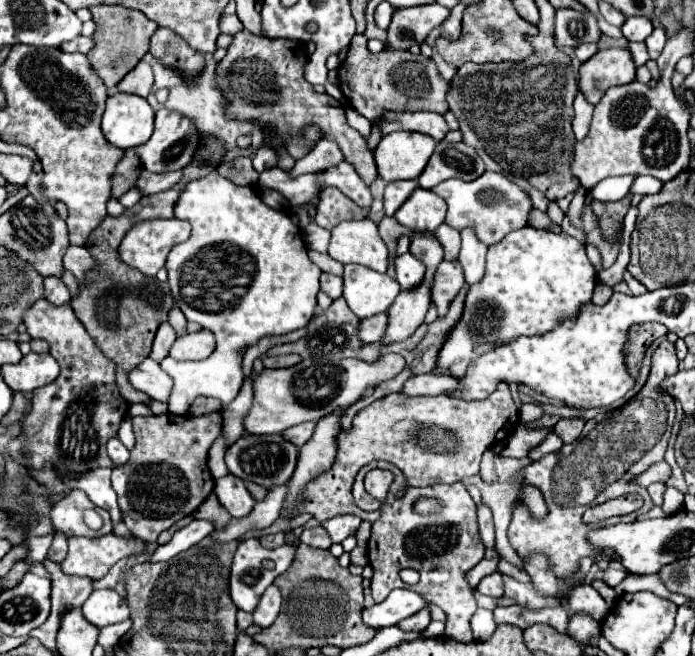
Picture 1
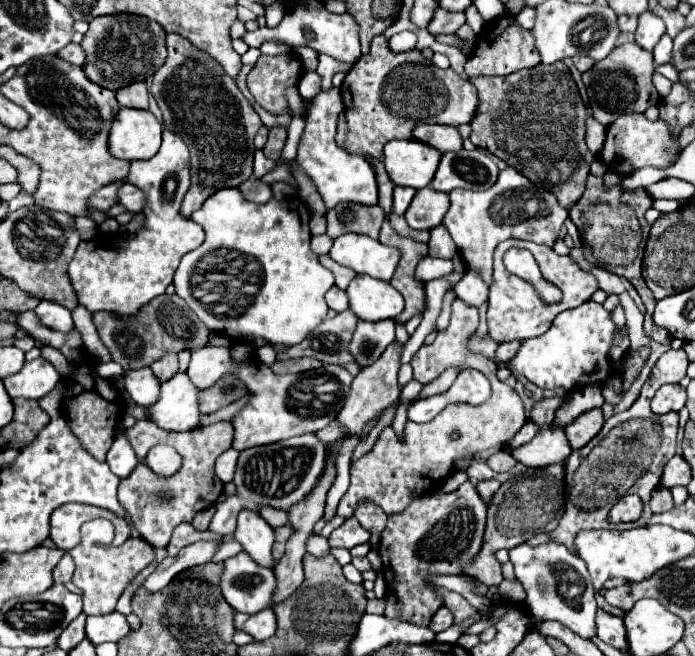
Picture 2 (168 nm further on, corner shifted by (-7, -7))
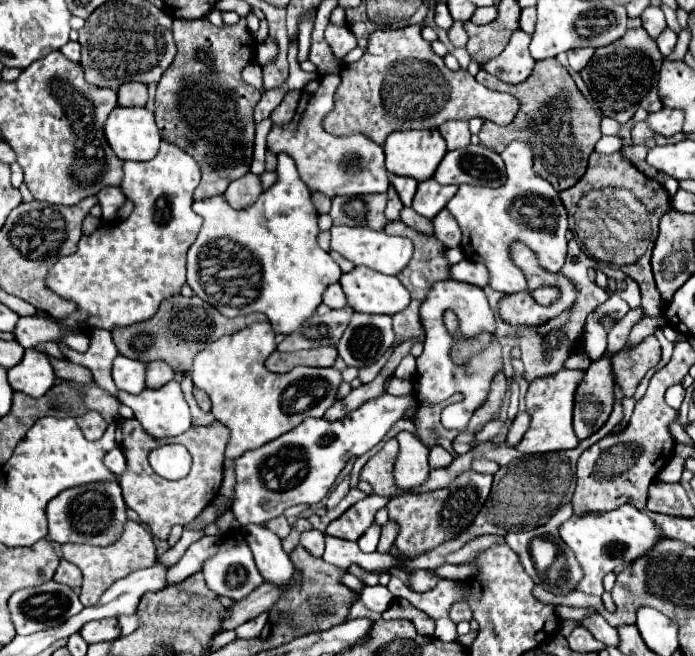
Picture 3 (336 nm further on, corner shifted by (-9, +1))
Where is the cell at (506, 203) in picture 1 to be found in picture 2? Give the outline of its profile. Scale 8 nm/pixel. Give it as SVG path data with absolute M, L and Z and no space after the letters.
M513 168L501 170L499 180L489 190L473 192L457 188L449 192L449 198L451 208L445 214L443 226L449 230L453 242L457 244L467 268L477 268L487 284L491 284L493 250L499 242L519 238L553 246L559 228L567 218L567 210L559 206L557 198L551 192L537 188L533 182L529 182Z

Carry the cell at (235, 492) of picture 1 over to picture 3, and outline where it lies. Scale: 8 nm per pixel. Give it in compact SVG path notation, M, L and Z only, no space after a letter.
M257 524L245 526L243 532L249 548L253 550L255 564L263 580L273 586L285 588L293 578L295 566L289 560L289 554L281 548L281 540L265 526L257 526Z

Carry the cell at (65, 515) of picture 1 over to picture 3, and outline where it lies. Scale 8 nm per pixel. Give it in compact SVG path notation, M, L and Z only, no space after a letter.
M117 482L105 484L83 484L77 488L69 488L61 492L47 504L47 522L49 522L49 538L59 544L91 544L91 546L109 546L119 540L123 532L125 502L121 496L121 488Z

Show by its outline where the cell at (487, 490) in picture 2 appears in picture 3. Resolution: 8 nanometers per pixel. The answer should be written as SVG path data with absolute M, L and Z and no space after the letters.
M477 456L477 458L473 460L473 470L475 470L475 472L481 472L481 474L495 474L495 472L499 470L499 464Z

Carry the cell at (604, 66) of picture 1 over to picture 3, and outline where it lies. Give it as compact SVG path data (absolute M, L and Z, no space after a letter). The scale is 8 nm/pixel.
M633 28L627 30L621 40L615 40L605 48L597 48L593 60L585 66L585 70L581 70L581 78L587 84L593 100L601 108L603 116L609 116L623 124L633 118L637 108L643 108L647 112L657 112L663 108L657 96L661 64L663 56L655 40L649 38L643 28Z

